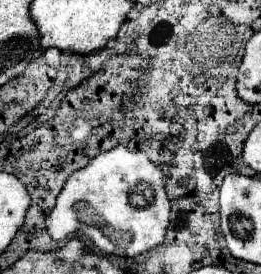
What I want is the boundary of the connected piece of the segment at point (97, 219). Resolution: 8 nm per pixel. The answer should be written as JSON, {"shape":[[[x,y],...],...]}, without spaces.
{"shape":[[[115,147],[111,151],[103,151],[97,157],[93,157],[87,167],[75,171],[67,179],[63,191],[57,197],[57,205],[53,213],[47,215],[49,235],[55,241],[59,241],[71,233],[81,233],[81,237],[95,241],[95,245],[107,255],[135,257],[147,249],[161,245],[165,239],[165,231],[171,221],[171,207],[163,185],[165,183],[163,183],[161,167],[151,163],[145,153],[129,151],[127,147]]]}

